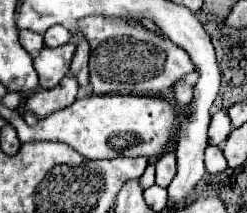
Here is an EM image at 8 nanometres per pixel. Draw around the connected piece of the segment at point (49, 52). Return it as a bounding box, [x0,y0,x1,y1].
[34,39,76,89]

